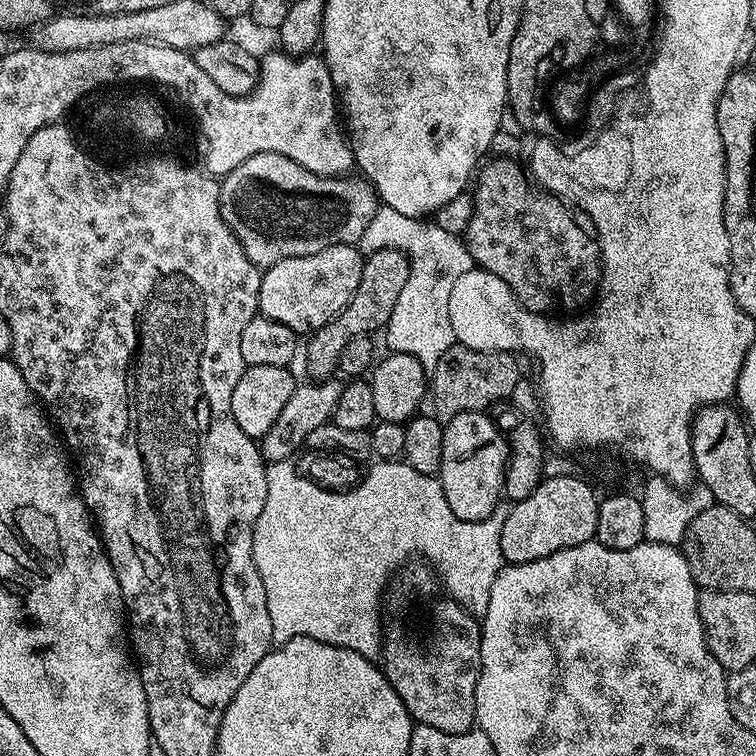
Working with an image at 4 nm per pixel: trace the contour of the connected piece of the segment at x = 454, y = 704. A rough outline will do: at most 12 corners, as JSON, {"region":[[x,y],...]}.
{"region":[[391,585],[384,676],[416,724],[473,731],[480,624]]}

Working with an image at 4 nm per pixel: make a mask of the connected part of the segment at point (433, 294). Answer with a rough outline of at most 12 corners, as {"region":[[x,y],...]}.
{"region":[[380,206],[364,254],[412,269],[384,340],[427,370],[452,348],[450,289],[474,268],[463,239]]}

